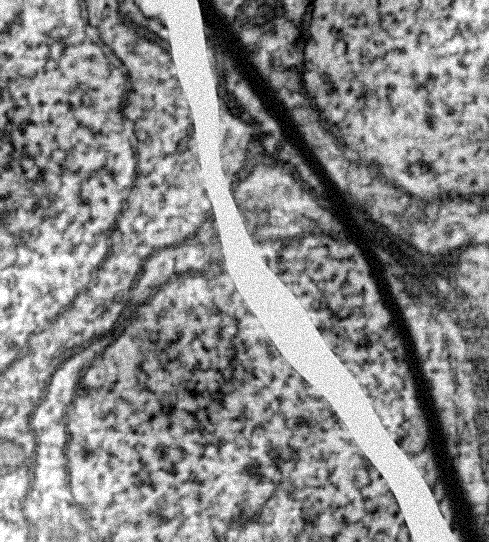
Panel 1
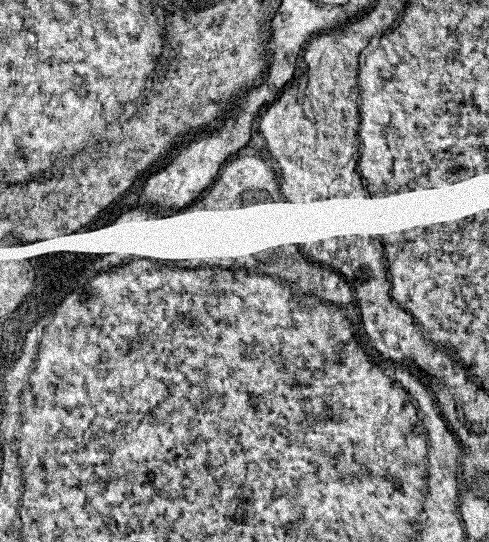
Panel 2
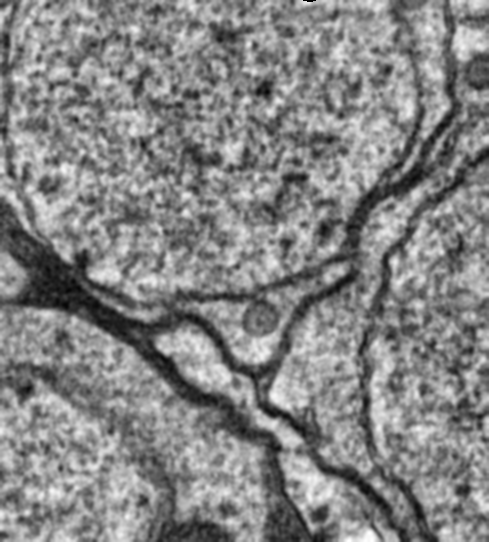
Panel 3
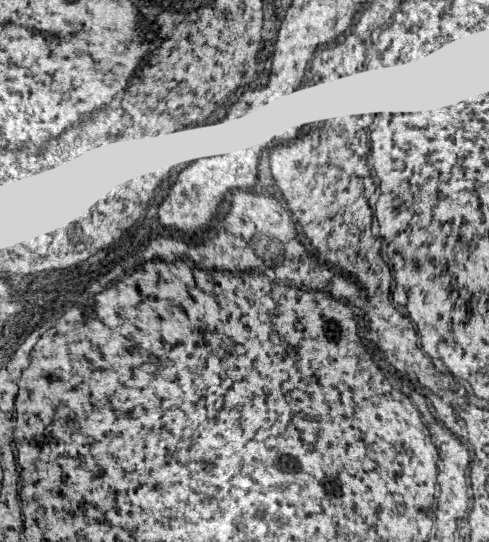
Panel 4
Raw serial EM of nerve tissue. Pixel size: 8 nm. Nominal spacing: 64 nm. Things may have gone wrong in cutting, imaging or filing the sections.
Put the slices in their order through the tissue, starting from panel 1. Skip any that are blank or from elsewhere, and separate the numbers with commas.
1, 2, 3, 4

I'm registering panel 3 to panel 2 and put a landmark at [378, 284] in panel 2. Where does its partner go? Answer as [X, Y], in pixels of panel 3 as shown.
[374, 272]

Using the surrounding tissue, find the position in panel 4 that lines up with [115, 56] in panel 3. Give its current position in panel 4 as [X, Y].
[131, 510]

